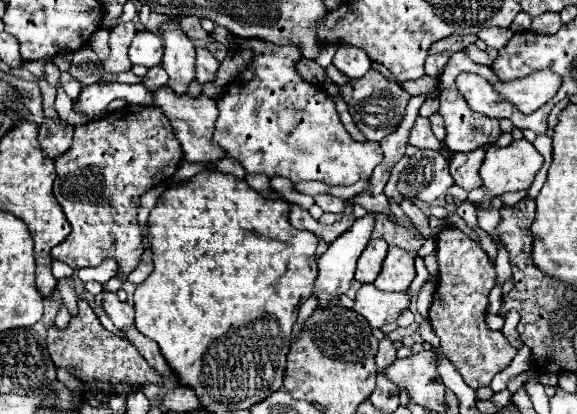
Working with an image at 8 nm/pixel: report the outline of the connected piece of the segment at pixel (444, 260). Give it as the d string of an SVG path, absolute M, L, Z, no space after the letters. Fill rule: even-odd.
M444 228L436 238L436 254L440 262L440 282L430 306L430 324L440 338L442 354L454 364L470 388L488 386L514 358L516 350L502 332L490 330L484 322L488 294L496 282L496 270L478 242L470 240L456 228Z

